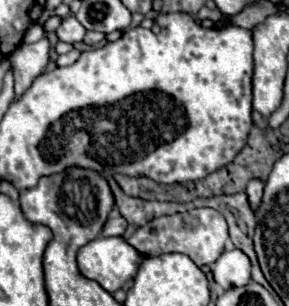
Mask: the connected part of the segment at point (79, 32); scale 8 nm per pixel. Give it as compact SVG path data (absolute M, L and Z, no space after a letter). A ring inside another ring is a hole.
M68 16L68 18L64 18L62 20L62 24L58 26L58 30L56 30L56 36L58 36L58 40L62 40L62 42L80 42L82 38L84 38L84 34L86 34L86 28L74 18L74 16Z

